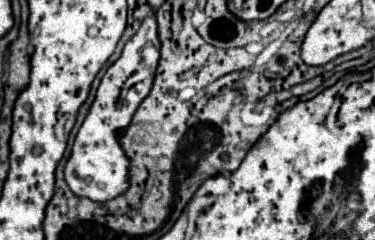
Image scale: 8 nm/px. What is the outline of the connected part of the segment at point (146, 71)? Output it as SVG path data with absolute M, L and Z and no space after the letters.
M148 16L140 24L138 32L126 42L120 58L102 76L90 112L74 138L70 158L66 160L64 166L64 178L76 196L84 196L94 202L106 202L116 198L128 188L130 162L118 144L116 130L130 124L138 104L148 96L158 66L158 58L160 40L156 34L156 20L154 16Z

